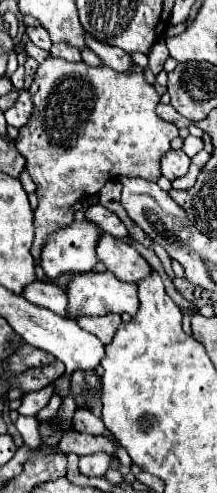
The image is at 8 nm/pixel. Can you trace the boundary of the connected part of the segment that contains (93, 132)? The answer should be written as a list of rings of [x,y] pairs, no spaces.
[[[46,57],[46,61],[38,67],[28,91],[32,95],[34,109],[28,123],[20,127],[16,149],[26,159],[26,169],[36,183],[38,207],[34,211],[36,237],[32,243],[32,257],[40,259],[40,251],[44,249],[48,235],[72,223],[74,215],[70,207],[78,199],[96,195],[110,179],[120,175],[140,175],[142,179],[158,181],[162,175],[160,159],[166,151],[170,151],[170,141],[178,137],[178,129],[156,115],[154,107],[158,105],[160,95],[144,79],[144,71],[138,65],[132,65],[132,71],[118,73],[106,65],[88,67],[86,63],[74,65],[64,59]]]

